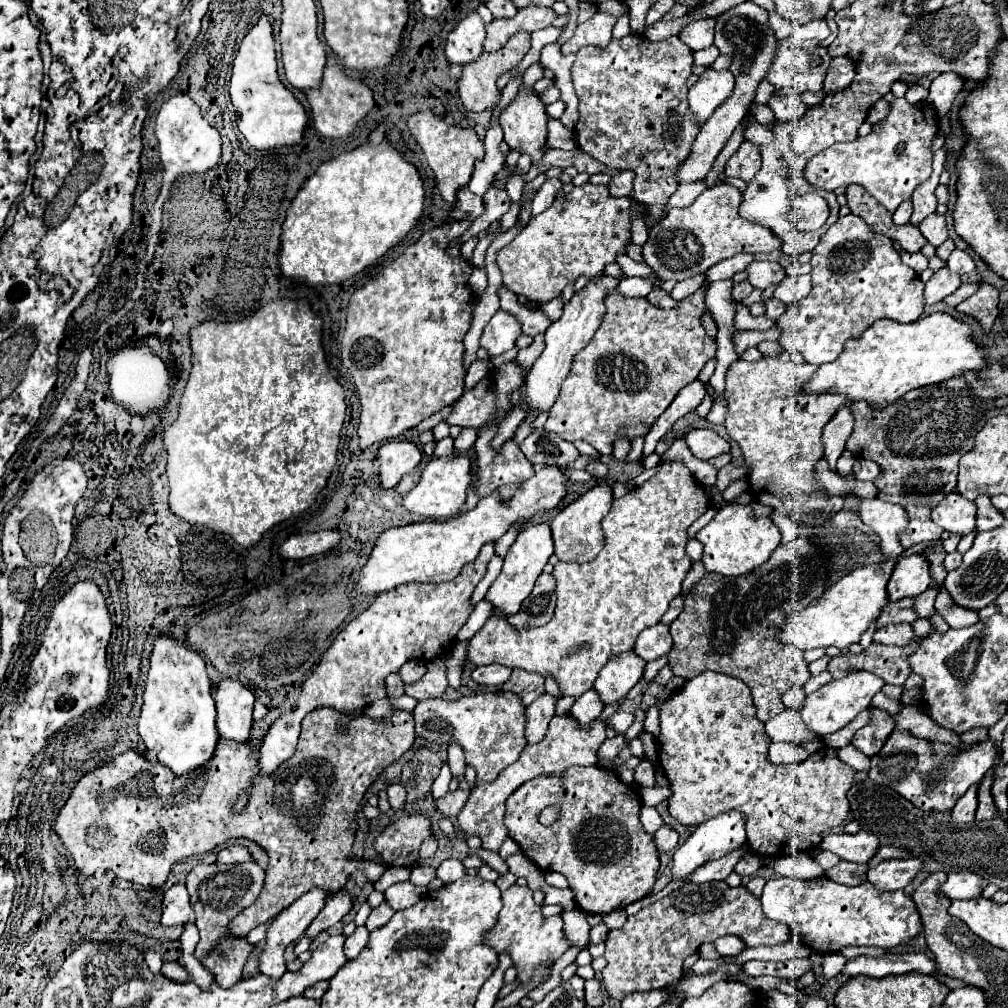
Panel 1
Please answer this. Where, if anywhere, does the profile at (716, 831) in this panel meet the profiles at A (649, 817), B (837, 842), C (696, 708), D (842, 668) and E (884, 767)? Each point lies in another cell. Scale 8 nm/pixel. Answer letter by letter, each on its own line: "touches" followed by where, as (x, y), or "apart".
A: apart
B: apart
C: touches (728, 811)
D: apart
E: apart

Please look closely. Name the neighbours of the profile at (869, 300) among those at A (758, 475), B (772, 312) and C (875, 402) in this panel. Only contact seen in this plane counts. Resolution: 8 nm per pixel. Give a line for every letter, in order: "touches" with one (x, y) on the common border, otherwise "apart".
A: touches (802, 356)
B: touches (781, 314)
C: touches (863, 331)

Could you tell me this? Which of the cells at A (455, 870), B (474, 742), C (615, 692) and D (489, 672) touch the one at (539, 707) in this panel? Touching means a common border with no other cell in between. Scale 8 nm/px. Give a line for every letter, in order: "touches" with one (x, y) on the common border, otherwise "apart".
A: apart
B: touches (526, 726)
C: apart
D: apart

